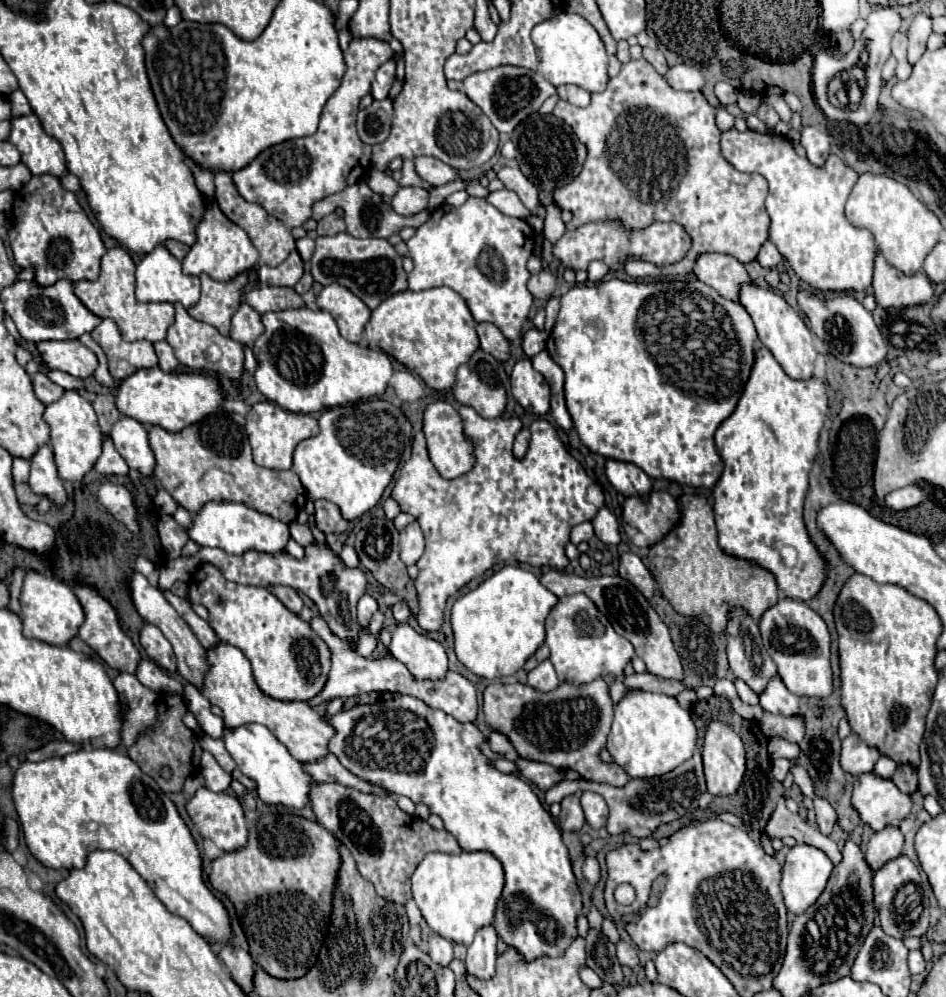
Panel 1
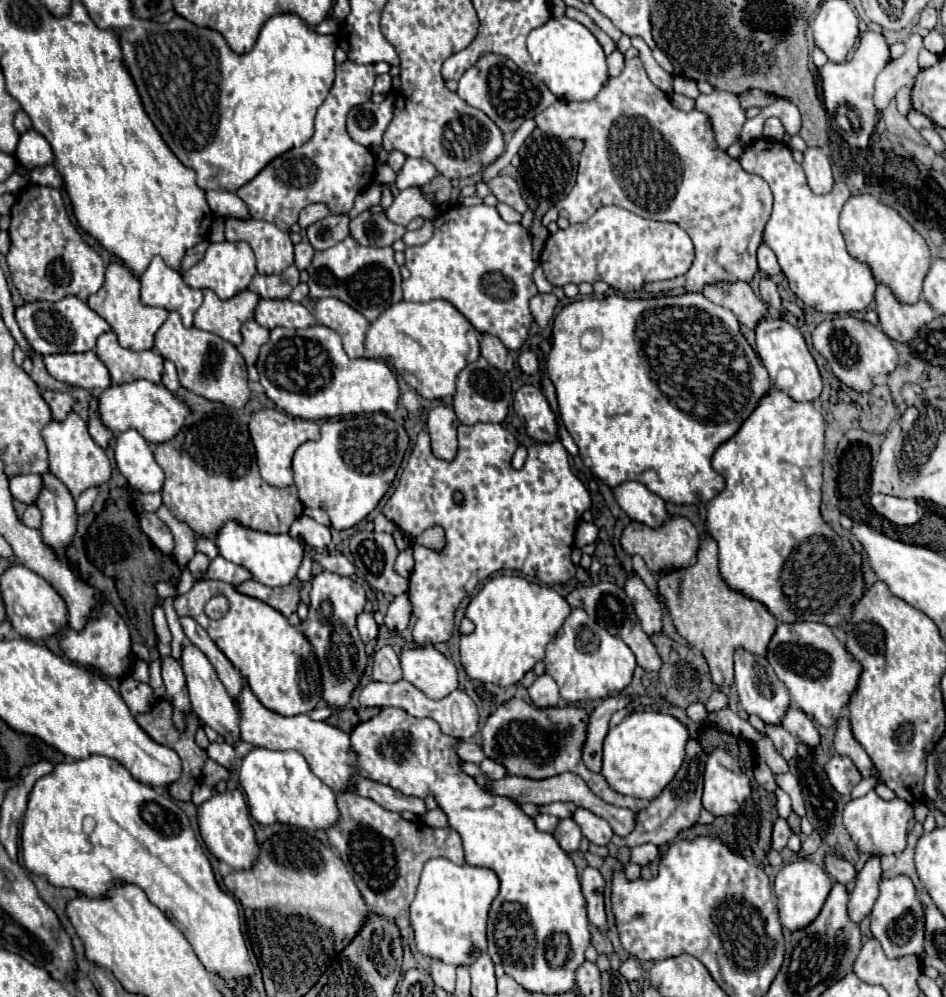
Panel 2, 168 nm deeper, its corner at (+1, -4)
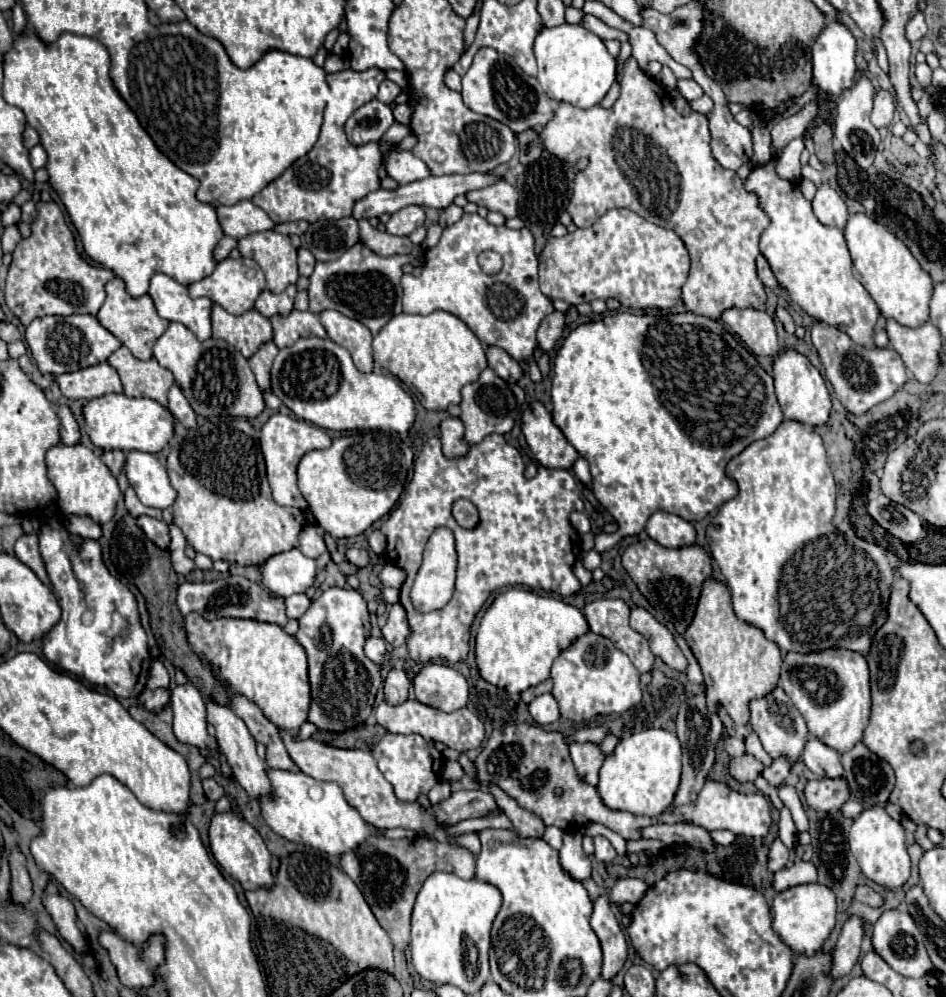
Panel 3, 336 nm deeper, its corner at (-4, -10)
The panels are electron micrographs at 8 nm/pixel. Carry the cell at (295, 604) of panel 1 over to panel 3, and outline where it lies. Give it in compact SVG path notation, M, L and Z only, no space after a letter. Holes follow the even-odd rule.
M230 574L228 578L222 578L222 580L216 580L216 582L202 582L202 584L184 582L184 584L178 586L176 604L182 612L182 616L188 616L190 612L196 612L204 620L244 618L244 620L270 622L270 624L278 624L278 626L284 626L288 622L288 618L284 614L284 600L282 598L272 596L260 584L250 582L248 578L236 576L236 574Z

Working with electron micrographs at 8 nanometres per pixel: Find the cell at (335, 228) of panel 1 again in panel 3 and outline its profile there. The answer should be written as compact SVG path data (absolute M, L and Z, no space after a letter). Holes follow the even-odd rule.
M352 216L328 222L318 220L308 226L308 230L304 232L304 240L316 260L334 260L356 242L360 242L358 220L354 220Z

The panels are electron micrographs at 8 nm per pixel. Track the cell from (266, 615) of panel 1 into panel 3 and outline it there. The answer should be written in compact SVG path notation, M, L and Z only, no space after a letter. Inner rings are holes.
M198 614L184 618L190 648L206 666L214 666L216 680L222 682L230 696L240 694L262 708L264 716L280 730L298 730L308 716L310 682L304 648L294 636L288 636L276 624L256 620L220 618L206 622Z

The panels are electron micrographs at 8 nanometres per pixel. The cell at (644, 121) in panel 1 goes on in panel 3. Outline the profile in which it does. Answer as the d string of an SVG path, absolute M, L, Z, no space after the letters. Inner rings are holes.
M634 58L624 64L622 92L612 108L592 106L582 110L562 102L540 134L546 140L548 152L564 164L574 166L580 158L588 158L588 166L576 172L568 204L568 212L578 228L592 226L612 208L628 208L662 228L674 230L686 244L692 266L682 288L682 302L688 312L718 320L726 308L764 308L766 292L756 274L754 260L760 254L758 238L770 224L768 216L760 210L758 198L744 190L738 174L722 168L714 160L706 116L698 112L690 116L678 114L664 88L648 74L640 72Z

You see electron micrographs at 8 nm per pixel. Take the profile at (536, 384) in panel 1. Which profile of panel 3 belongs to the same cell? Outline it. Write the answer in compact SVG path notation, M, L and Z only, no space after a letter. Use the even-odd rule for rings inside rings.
M532 402L522 414L522 432L536 458L544 468L572 470L578 452L566 442L564 434L552 422L552 414L540 402Z

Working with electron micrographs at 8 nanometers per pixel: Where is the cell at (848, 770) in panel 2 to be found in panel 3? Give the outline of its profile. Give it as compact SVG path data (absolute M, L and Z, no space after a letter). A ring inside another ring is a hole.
M844 778L812 780L804 788L806 804L808 804L808 808L814 808L816 812L840 810L840 806L848 800L848 796L850 796L850 792L848 792Z

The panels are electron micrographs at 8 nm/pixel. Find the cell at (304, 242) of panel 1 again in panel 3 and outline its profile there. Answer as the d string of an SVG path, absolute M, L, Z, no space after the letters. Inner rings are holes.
M298 248L298 270L300 270L300 276L310 276L312 270L314 270L314 256L306 250L306 248Z

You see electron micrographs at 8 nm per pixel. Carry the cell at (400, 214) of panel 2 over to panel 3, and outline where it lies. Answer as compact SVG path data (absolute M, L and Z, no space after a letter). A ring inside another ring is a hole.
M406 206L390 216L386 222L386 230L394 236L408 236L412 234L418 226L424 224L424 210L420 206Z

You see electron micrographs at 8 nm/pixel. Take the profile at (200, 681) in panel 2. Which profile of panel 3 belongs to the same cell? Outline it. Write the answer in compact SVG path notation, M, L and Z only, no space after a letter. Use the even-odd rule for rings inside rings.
M208 700L206 710L208 710L208 722L216 728L218 746L220 746L222 754L226 756L228 764L232 766L236 782L248 792L248 796L252 796L256 800L258 800L258 796L262 796L262 792L270 792L270 778L266 776L266 762L256 754L256 742L254 742L252 734L248 732L244 720L240 716L236 716L232 712L232 708L218 706L212 700Z

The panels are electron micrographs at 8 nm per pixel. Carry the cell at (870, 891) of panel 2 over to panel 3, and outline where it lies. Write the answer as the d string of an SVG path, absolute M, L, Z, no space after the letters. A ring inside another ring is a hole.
M850 916L848 922L842 928L842 934L834 946L832 952L832 966L830 966L830 976L834 980L844 978L850 974L852 966L856 964L860 956L860 942L862 942L862 918L860 916Z

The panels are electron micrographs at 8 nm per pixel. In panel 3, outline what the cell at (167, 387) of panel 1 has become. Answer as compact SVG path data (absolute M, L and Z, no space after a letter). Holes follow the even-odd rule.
M106 394L94 400L88 400L82 408L86 434L92 444L102 450L122 450L122 452L148 452L158 454L168 440L174 436L172 414L168 408L160 406L150 398L128 398L124 394Z

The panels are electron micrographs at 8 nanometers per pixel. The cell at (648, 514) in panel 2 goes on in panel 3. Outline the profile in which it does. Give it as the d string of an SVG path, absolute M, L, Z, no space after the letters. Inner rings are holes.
M668 512L652 514L646 524L646 532L664 548L684 548L696 542L694 526L684 518Z

